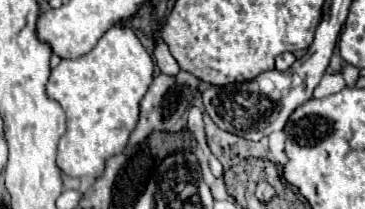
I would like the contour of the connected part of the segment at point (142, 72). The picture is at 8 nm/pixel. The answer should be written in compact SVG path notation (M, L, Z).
M112 26L82 58L62 60L50 74L46 94L66 112L66 134L58 142L58 168L76 178L96 178L106 158L122 152L138 120L138 104L152 84L152 58L128 26Z

